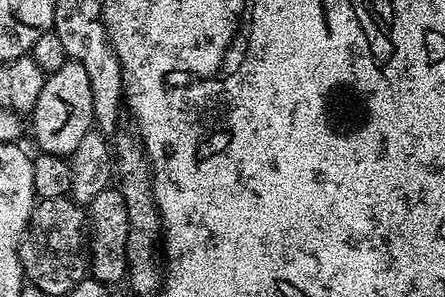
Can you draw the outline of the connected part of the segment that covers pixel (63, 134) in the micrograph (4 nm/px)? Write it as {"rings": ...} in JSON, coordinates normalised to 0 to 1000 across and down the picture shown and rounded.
{"rings":[[[153,205],[130,229],[130,242],[106,253],[94,283],[94,323],[85,323],[85,350],[74,364],[67,387],[67,451],[81,461],[81,478],[90,488],[88,502],[103,519],[119,519],[133,532],[160,525],[166,498],[184,475],[184,458],[193,458],[198,438],[209,434],[211,414],[207,380],[211,377],[211,323],[202,310],[202,256],[193,256],[193,229],[184,215]]]}

